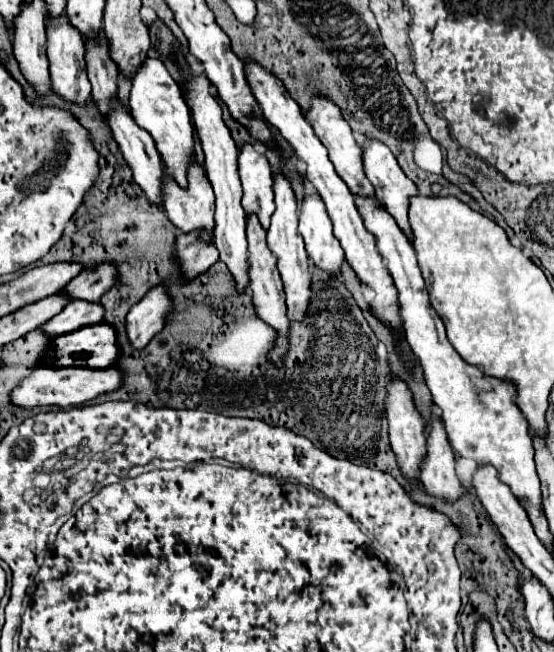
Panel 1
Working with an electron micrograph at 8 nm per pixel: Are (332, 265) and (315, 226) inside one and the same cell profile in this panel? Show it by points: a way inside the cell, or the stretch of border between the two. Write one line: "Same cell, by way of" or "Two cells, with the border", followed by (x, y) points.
Same cell, by way of (320, 248)

